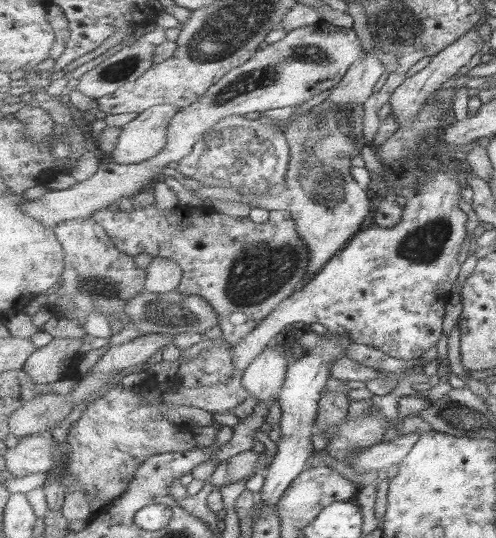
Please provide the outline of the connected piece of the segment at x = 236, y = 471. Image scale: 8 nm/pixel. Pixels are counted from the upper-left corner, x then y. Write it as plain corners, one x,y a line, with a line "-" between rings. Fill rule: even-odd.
257,446
221,462
217,465
207,483
211,483
214,488
217,488
221,485
241,481
251,474
255,475
255,473
258,473
257,462
259,462
262,452
262,448

